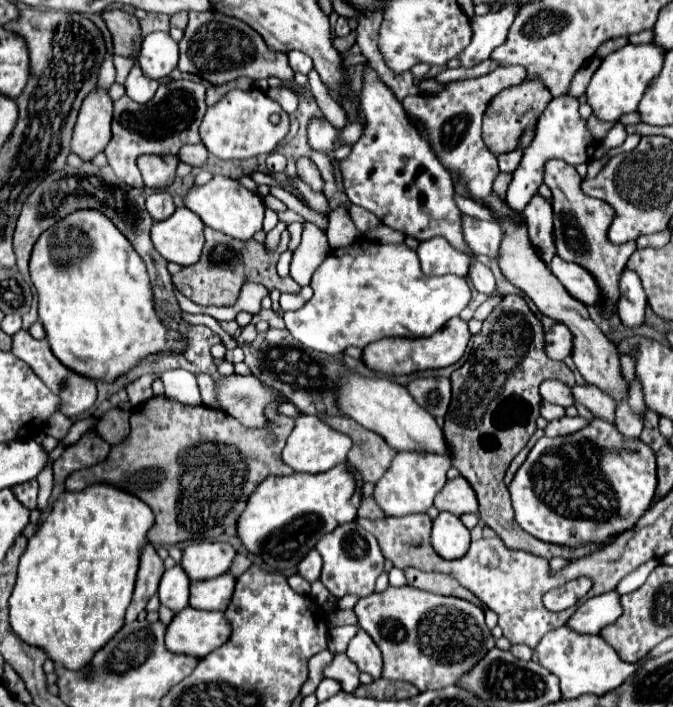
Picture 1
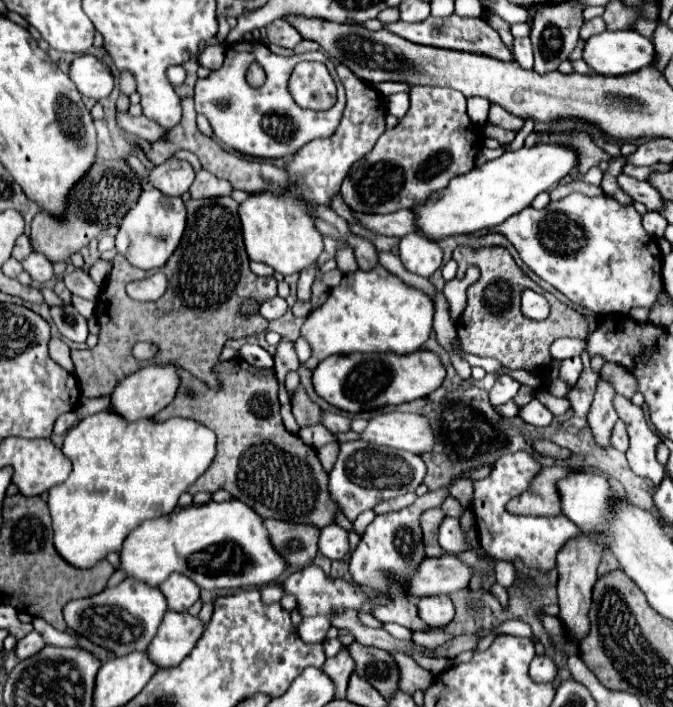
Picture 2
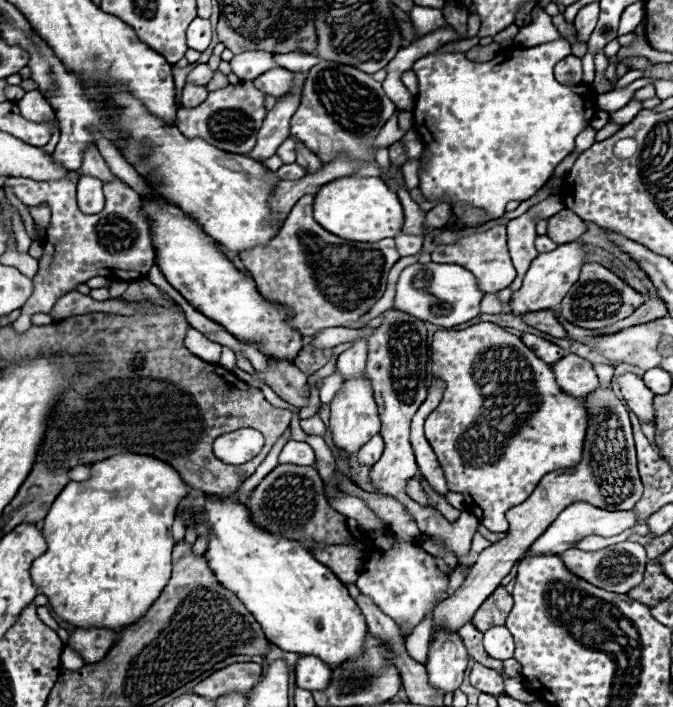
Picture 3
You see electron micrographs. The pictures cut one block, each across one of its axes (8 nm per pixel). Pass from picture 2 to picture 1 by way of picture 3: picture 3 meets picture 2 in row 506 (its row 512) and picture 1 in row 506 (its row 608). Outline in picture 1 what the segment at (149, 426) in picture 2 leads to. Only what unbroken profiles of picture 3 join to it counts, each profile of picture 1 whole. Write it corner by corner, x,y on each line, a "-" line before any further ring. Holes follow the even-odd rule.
92,484
82,492
64,492
38,532
28,540
28,546
20,558
18,580
10,596
10,628
30,646
42,648
46,656
62,668
82,670
90,664
94,652
106,646
106,642
124,626
124,614
134,592
134,580
138,572
138,554
146,544
146,532
152,526
152,510
142,500
108,488
108,484

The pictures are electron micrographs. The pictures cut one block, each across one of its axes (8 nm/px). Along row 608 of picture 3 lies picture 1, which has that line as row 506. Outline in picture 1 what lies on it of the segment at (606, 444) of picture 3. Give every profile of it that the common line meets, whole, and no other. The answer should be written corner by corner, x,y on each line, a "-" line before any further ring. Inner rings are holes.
462,476
448,480
444,484
444,488
434,498
434,506
438,510
446,510
456,516
462,516
466,512
478,512
476,494
472,492
472,486

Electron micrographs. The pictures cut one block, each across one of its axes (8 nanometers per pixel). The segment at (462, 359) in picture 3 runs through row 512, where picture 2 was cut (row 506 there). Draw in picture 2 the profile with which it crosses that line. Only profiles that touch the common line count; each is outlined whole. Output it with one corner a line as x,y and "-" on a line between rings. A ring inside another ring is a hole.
526,451
504,454
494,464
494,469
488,478
474,482
474,504
472,514
476,516
476,528
480,532
480,544
492,556
500,556
502,560
522,558
526,566
534,566
540,570
550,570
556,566
558,550
580,534
580,528
572,524
566,516
560,518
536,518
536,516
512,516
506,512
506,504
516,494
528,488
528,480
536,476
540,464

